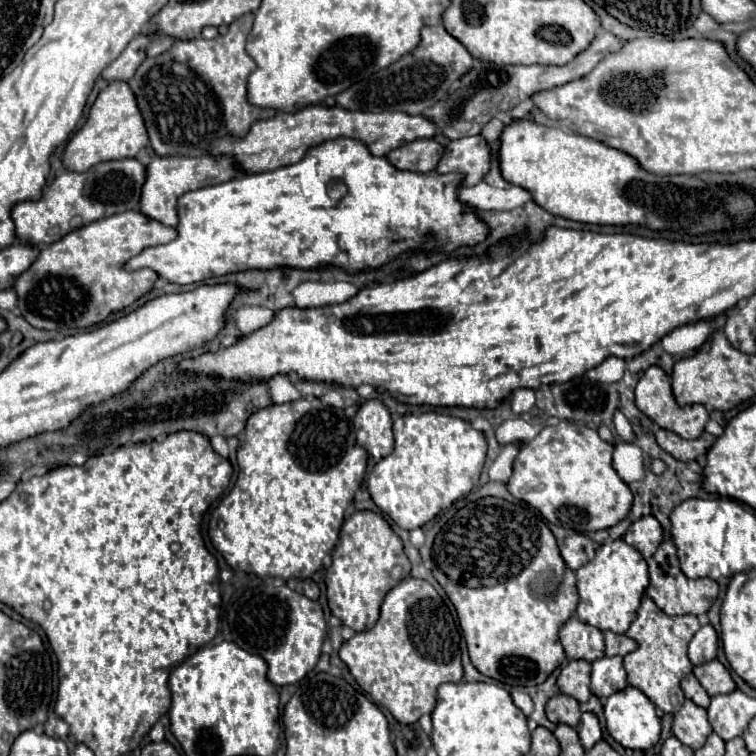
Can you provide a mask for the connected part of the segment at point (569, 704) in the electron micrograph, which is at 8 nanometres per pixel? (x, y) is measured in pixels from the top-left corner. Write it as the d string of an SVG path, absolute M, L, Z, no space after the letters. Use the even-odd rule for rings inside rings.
M556 695L546 703L546 715L552 723L566 723L570 727L576 727L580 721L580 703L568 695Z

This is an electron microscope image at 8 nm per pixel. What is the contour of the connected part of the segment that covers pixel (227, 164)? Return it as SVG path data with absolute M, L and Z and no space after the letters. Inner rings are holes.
M156 155L146 165L146 181L142 185L140 213L144 213L146 217L150 217L162 225L174 227L178 223L176 203L178 203L178 197L182 197L182 193L224 183L224 181L234 179L236 175L240 175L240 171L236 169L236 165L230 157L216 159L216 157L158 157Z

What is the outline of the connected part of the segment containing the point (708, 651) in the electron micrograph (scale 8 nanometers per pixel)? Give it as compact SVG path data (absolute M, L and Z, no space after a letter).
M712 625L700 627L700 631L692 637L690 647L688 647L692 665L702 665L706 661L712 661L716 659L716 653L718 653L718 635L714 627Z

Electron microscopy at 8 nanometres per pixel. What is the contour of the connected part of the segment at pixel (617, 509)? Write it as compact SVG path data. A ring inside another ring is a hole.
M560 421L558 425L544 427L530 443L520 447L520 453L514 461L514 473L508 481L508 491L516 497L538 509L550 523L574 529L578 533L586 531L598 531L608 529L622 521L632 505L632 493L630 487L618 477L618 473L612 467L612 453L614 445L608 441L602 441L596 429Z

